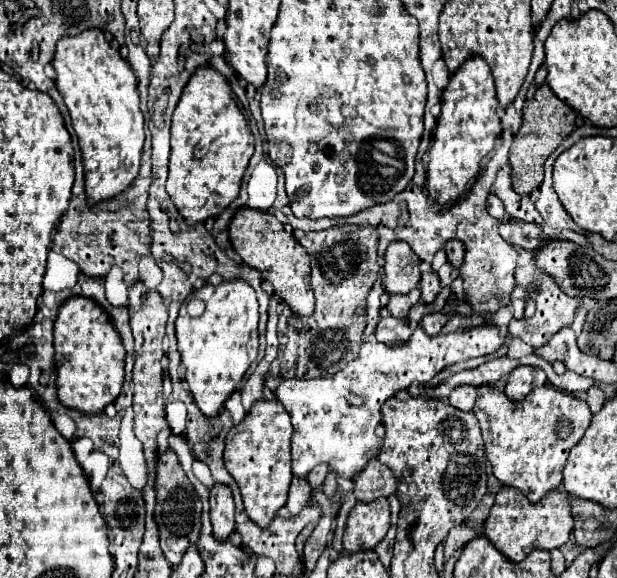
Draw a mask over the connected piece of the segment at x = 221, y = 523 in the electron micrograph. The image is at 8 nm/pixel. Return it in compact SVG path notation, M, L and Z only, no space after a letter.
M226 484L210 488L210 520L218 540L226 540L234 532L234 500Z

